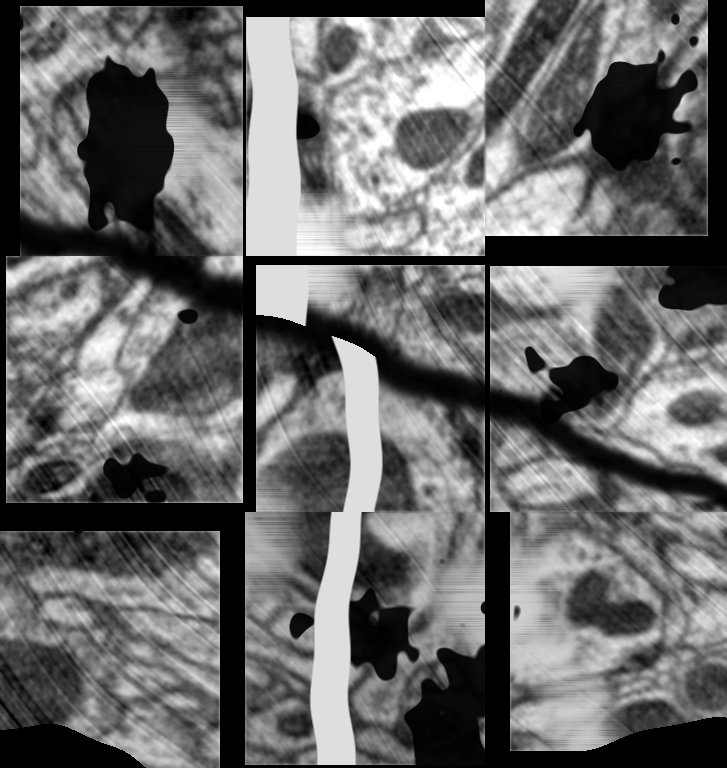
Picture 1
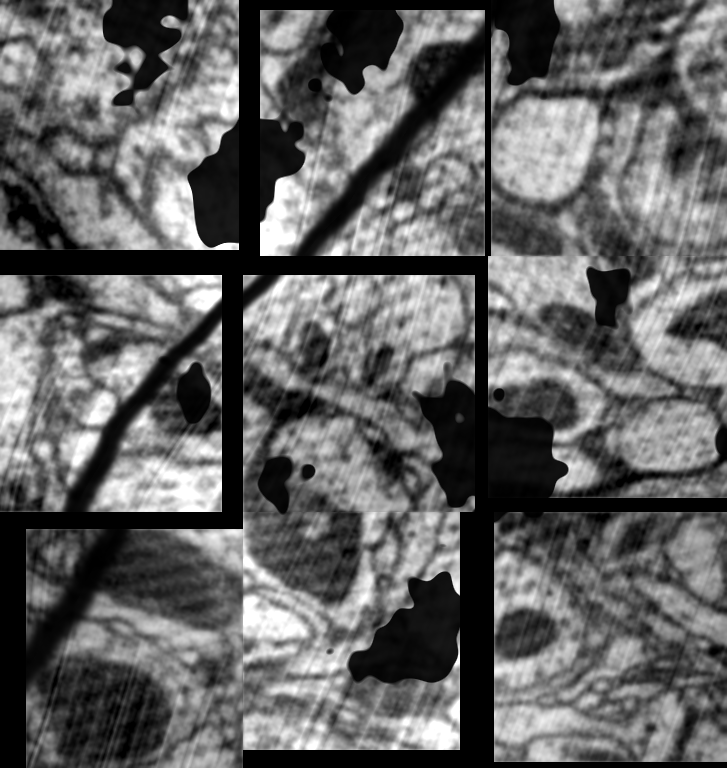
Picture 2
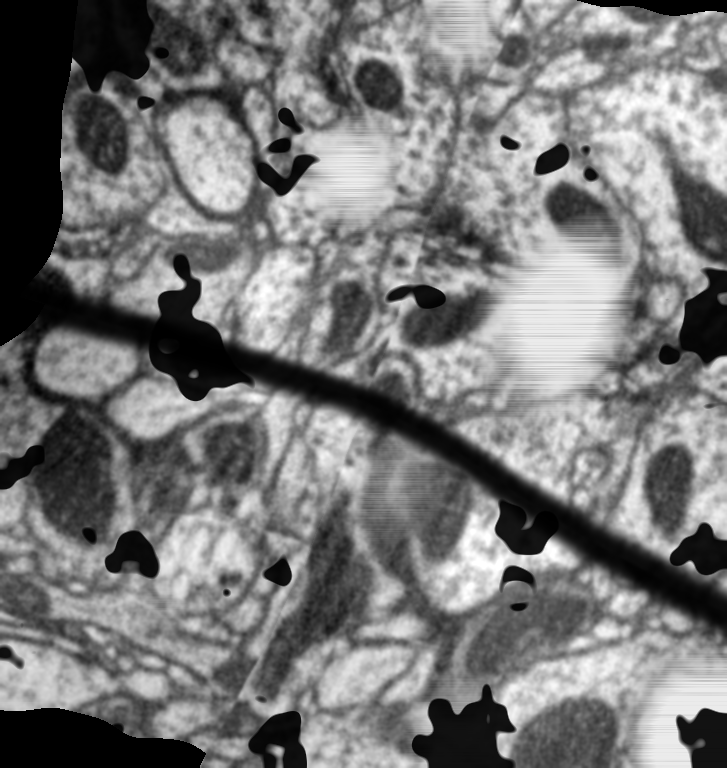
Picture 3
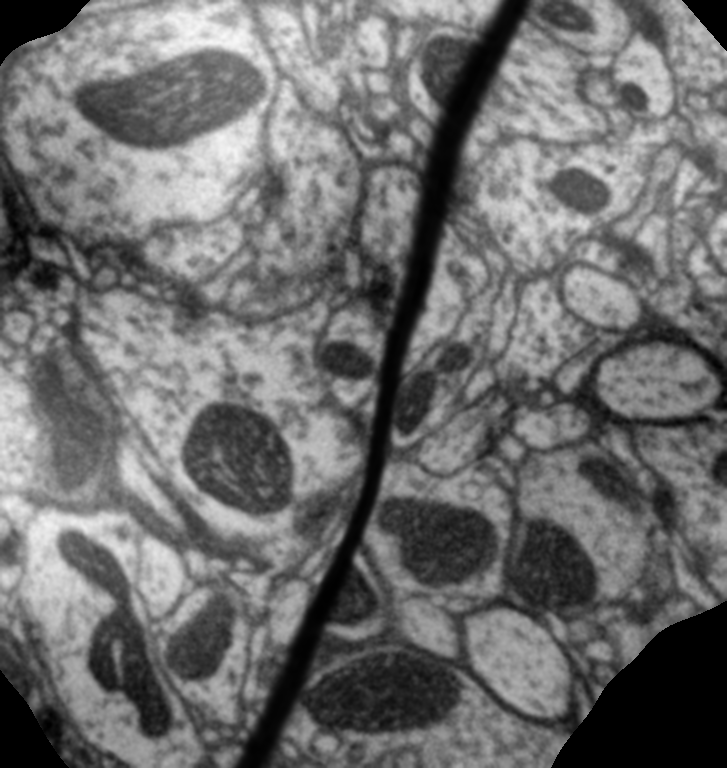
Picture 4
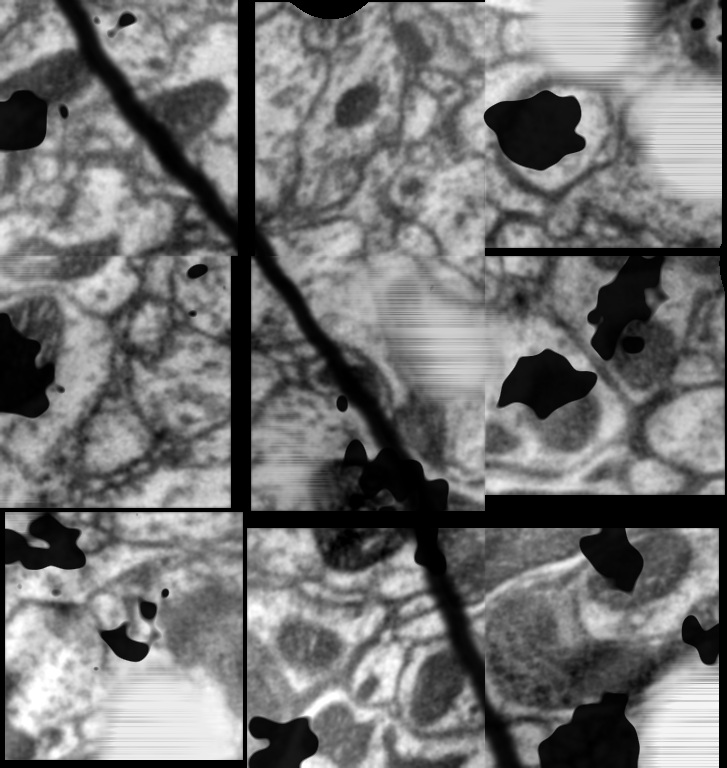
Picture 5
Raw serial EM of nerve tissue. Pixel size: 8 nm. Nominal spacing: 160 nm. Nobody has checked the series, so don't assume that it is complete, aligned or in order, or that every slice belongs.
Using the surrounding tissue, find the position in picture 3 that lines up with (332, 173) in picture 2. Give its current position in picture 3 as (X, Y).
(465, 202)

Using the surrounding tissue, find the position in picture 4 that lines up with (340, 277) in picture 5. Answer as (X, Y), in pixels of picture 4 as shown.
(448, 299)

